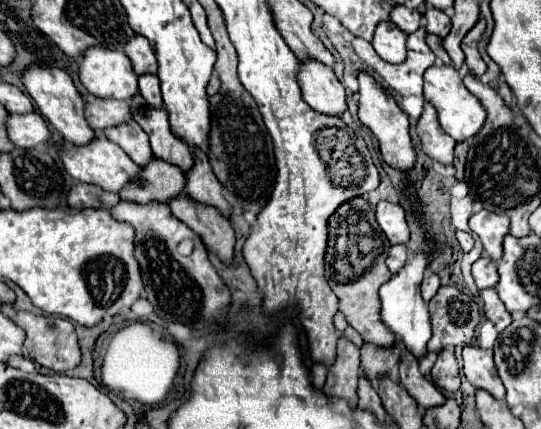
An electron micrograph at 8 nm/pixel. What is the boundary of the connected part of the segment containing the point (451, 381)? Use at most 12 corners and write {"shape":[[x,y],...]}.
{"shape":[[441,350],[431,378],[445,392],[459,390],[453,350]]}

